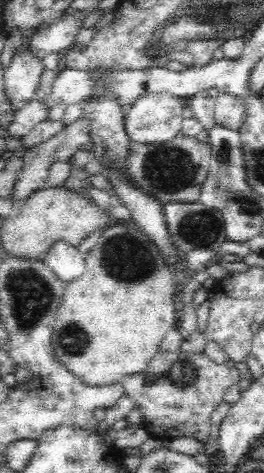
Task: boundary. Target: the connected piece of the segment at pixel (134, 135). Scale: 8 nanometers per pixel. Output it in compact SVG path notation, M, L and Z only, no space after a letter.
M168 91L147 92L136 97L133 104L126 108L124 133L131 142L140 144L162 144L181 133L185 104L176 93Z

